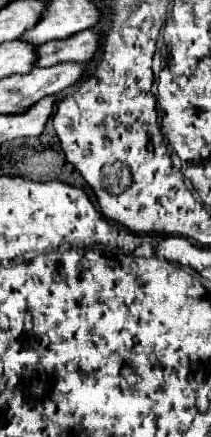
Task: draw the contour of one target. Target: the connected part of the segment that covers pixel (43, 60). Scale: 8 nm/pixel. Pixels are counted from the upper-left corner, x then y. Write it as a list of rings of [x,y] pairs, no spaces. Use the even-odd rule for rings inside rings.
[[[91,28],[71,36],[69,40],[51,40],[35,50],[35,66],[55,66],[59,62],[87,62],[99,46],[99,30]]]

